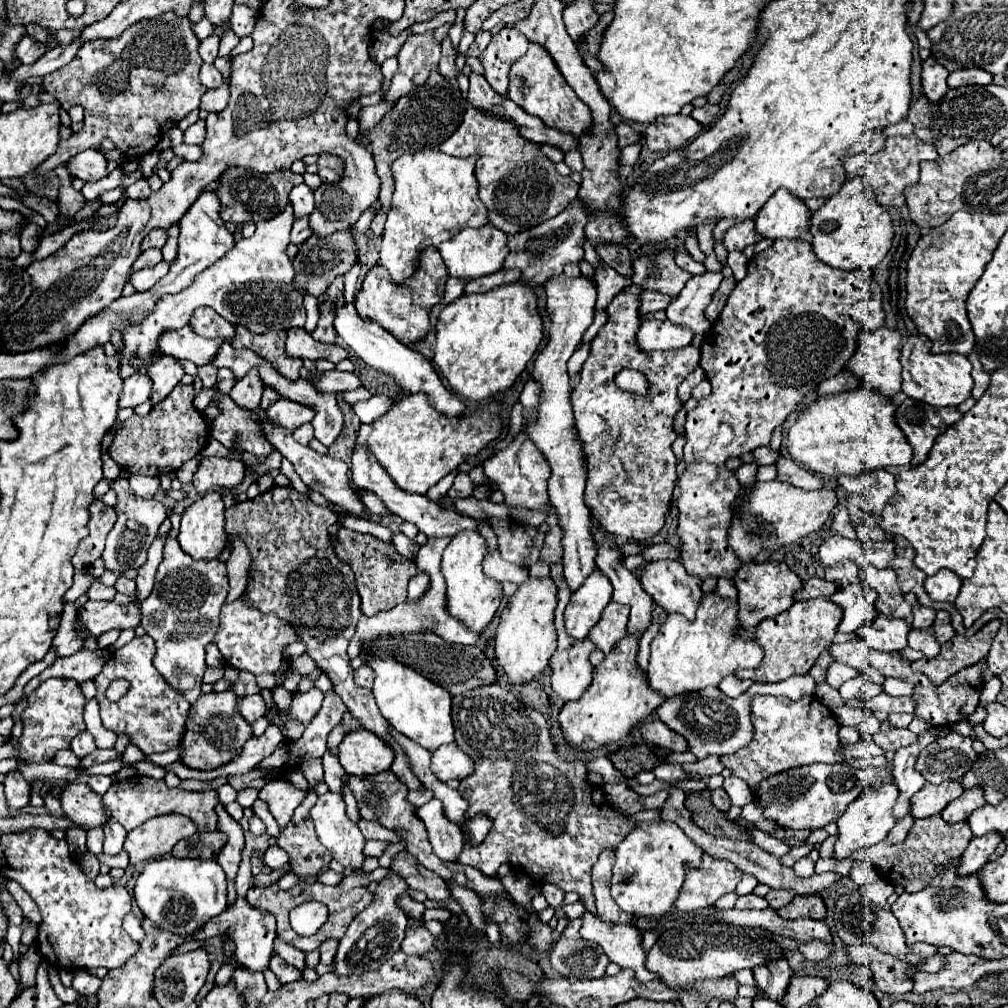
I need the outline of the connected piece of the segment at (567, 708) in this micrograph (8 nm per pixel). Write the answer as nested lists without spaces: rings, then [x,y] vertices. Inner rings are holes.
[[[625,635],[619,645],[615,645],[613,653],[607,653],[603,663],[595,667],[593,681],[587,691],[577,701],[567,701],[559,713],[559,725],[565,741],[573,749],[595,751],[613,741],[625,739],[631,729],[643,723],[651,711],[655,711],[663,699],[647,685],[645,675],[637,665],[637,649],[639,637]]]

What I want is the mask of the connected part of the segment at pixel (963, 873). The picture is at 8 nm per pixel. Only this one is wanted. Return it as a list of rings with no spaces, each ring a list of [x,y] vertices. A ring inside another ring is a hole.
[[[989,833],[987,837],[977,837],[971,839],[967,849],[963,851],[961,859],[959,859],[959,869],[957,875],[959,877],[967,877],[977,873],[991,857],[991,853],[995,851],[995,847],[1003,841],[1003,837],[999,837],[999,833]]]

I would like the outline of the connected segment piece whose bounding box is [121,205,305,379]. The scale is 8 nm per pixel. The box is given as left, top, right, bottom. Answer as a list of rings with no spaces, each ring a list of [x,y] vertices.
[[[287,205],[287,211],[279,213],[271,221],[259,221],[253,237],[235,243],[235,247],[227,253],[227,257],[211,265],[211,269],[207,269],[207,273],[201,273],[187,289],[171,297],[163,297],[163,301],[155,305],[155,311],[151,313],[151,317],[147,317],[147,321],[123,333],[125,349],[121,353],[121,377],[127,379],[135,373],[135,369],[129,365],[129,357],[137,355],[149,359],[151,353],[157,351],[155,341],[159,339],[159,333],[163,333],[165,329],[179,329],[187,325],[189,319],[193,317],[193,311],[201,305],[213,307],[227,321],[243,325],[257,335],[263,335],[263,325],[265,327],[271,325],[273,319],[289,319],[289,323],[305,323],[303,295],[291,291],[291,281],[295,275],[293,265],[285,253],[293,221],[295,217],[291,205]]]

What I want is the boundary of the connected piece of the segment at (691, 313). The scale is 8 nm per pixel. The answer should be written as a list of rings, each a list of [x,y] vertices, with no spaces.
[[[703,273],[691,277],[685,289],[679,293],[675,301],[667,307],[667,319],[675,325],[683,325],[693,333],[707,333],[711,329],[709,319],[705,317],[705,307],[711,303],[713,293],[719,289],[723,281],[723,273]]]

